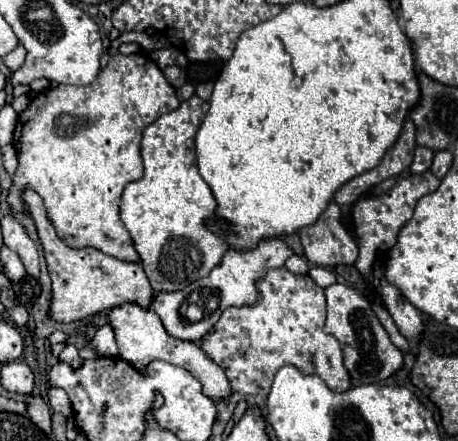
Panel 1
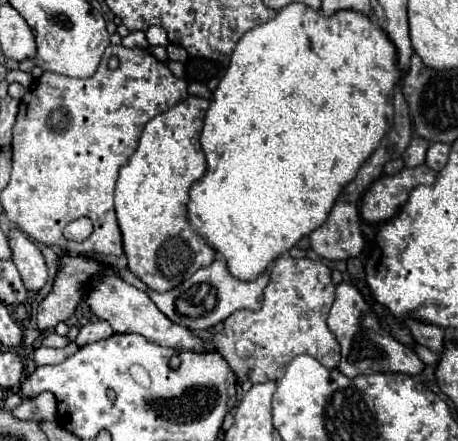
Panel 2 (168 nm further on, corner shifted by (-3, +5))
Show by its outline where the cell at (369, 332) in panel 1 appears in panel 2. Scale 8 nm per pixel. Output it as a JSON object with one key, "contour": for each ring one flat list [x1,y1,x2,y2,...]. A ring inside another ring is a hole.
{"contour":[[340,283,336,287,336,299,334,299,334,305,332,305,330,313,328,313,328,329,336,335,336,341,340,345,340,365,338,365,338,369,346,377,370,375,370,373,406,373,406,375,420,375,424,371,424,363,418,359,418,355,412,349,408,349,406,345,398,343,384,329,380,329,380,323,378,323,374,311,366,305,366,301,360,295,360,291,354,285,350,285,350,283]]}

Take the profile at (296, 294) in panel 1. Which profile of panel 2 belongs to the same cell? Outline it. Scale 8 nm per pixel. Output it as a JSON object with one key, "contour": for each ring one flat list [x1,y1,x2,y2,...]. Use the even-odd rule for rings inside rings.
{"contour":[[284,253,274,263,274,277,270,277,268,287,264,289,262,309,232,313,224,321,224,331,214,335,214,347,222,353,222,357,228,361,228,365,232,367,232,371,240,381,252,381,252,383,276,381,280,375,278,369,284,369,296,355,304,353,316,357,324,367,336,369,340,361,340,345,326,325,326,317,334,301,334,291,336,285,332,283,332,269,328,265,312,259,294,259,288,253]]}

